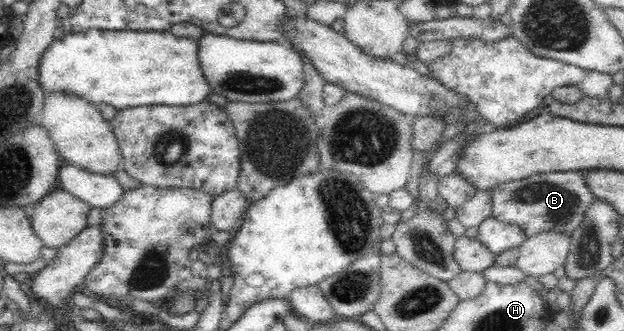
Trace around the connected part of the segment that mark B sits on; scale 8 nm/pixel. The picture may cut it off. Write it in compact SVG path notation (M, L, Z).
M580 171L543 172L520 180L509 180L491 188L489 216L522 227L526 239L539 232L550 231L571 237L583 223L593 200Z

